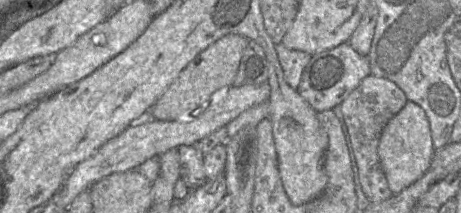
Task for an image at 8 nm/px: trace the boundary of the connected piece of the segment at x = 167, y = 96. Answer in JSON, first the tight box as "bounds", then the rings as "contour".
{"bounds":[149,34,248,120],"contour":[[[229,34],[221,37],[205,50],[200,52],[179,73],[175,81],[166,89],[149,109],[154,120],[181,120],[192,111],[201,110],[217,91],[231,86],[239,68],[242,53],[248,44],[248,39],[239,34]]]}

